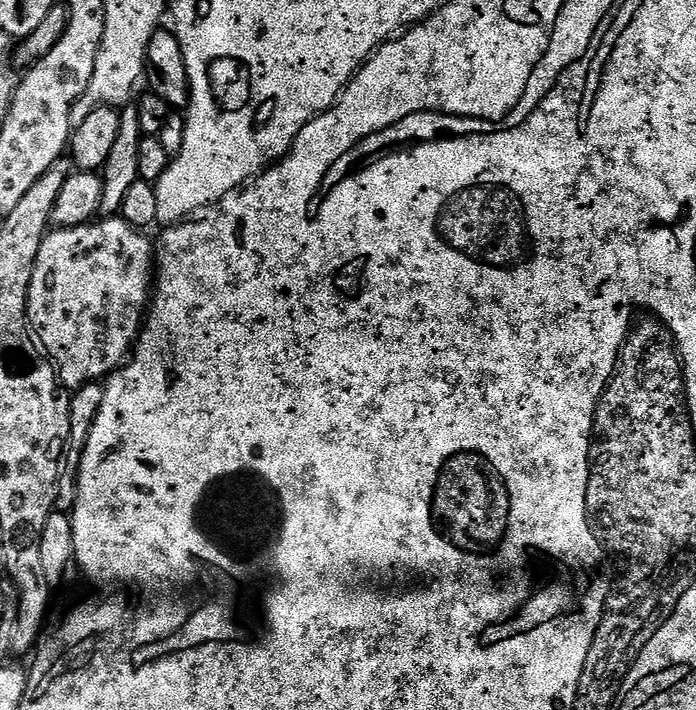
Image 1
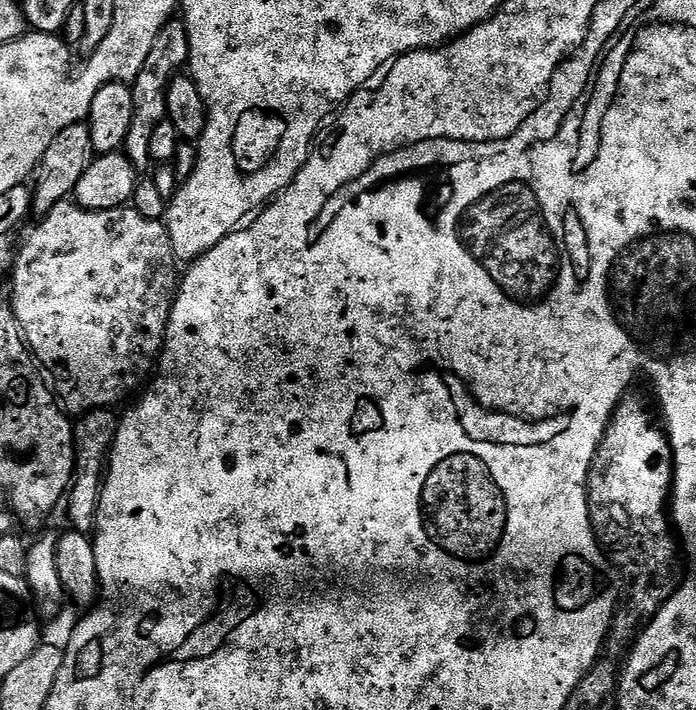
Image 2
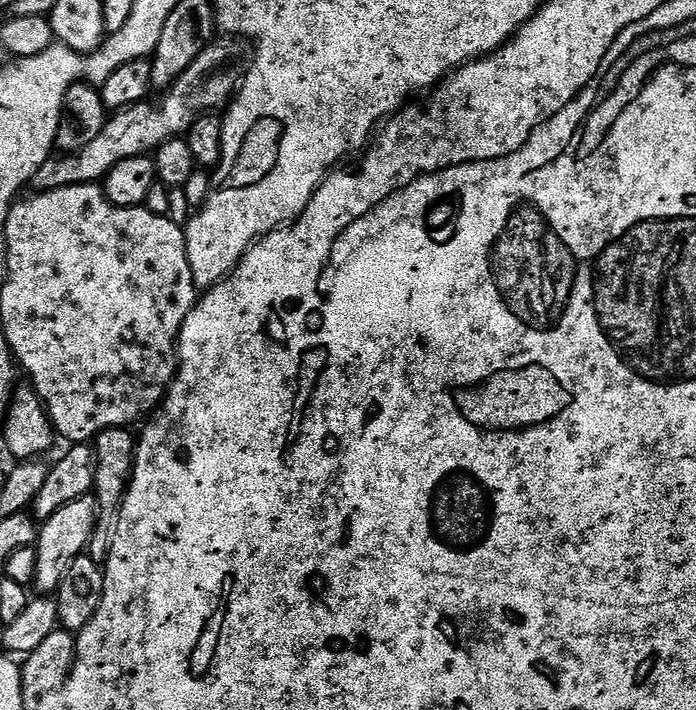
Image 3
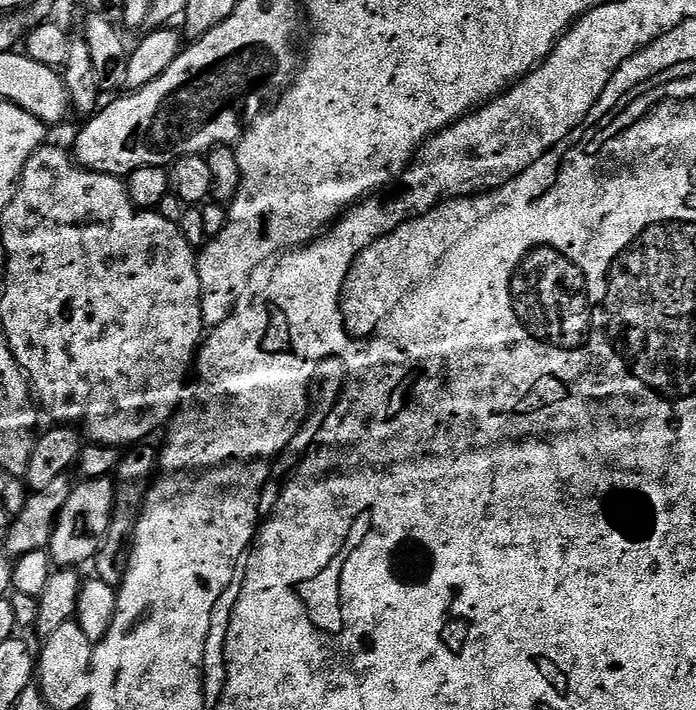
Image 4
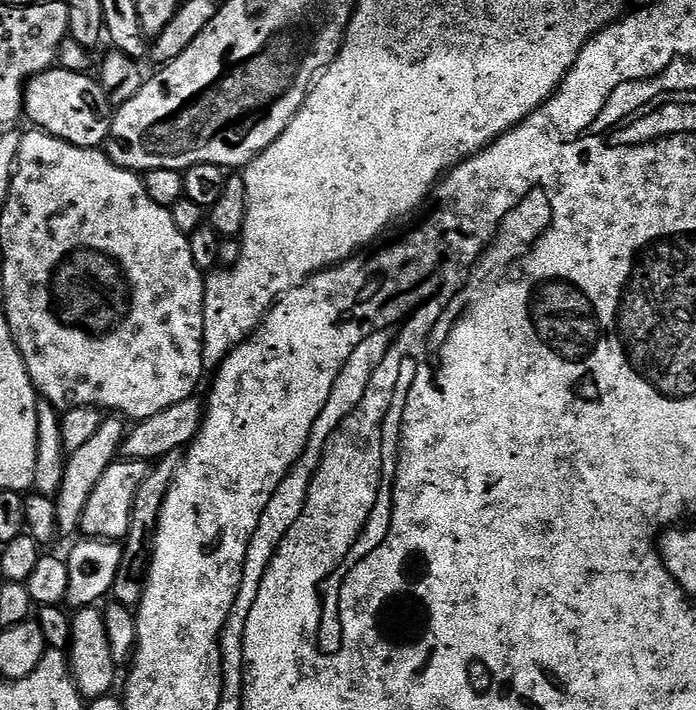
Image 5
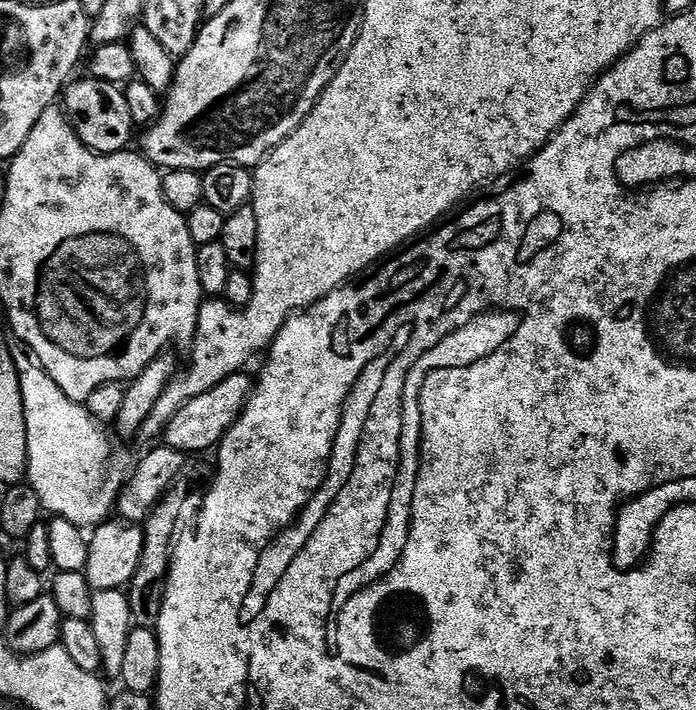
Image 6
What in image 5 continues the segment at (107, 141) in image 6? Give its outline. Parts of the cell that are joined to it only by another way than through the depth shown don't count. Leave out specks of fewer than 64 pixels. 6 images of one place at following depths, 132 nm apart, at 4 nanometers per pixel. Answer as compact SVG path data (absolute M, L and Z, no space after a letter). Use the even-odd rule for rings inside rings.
M59 66L47 68L42 74L29 80L24 88L24 110L23 115L28 116L29 125L35 126L39 131L49 132L54 138L62 138L74 146L83 148L100 148L110 134L114 105L109 102L108 96L102 90L99 79L82 72L71 72Z

